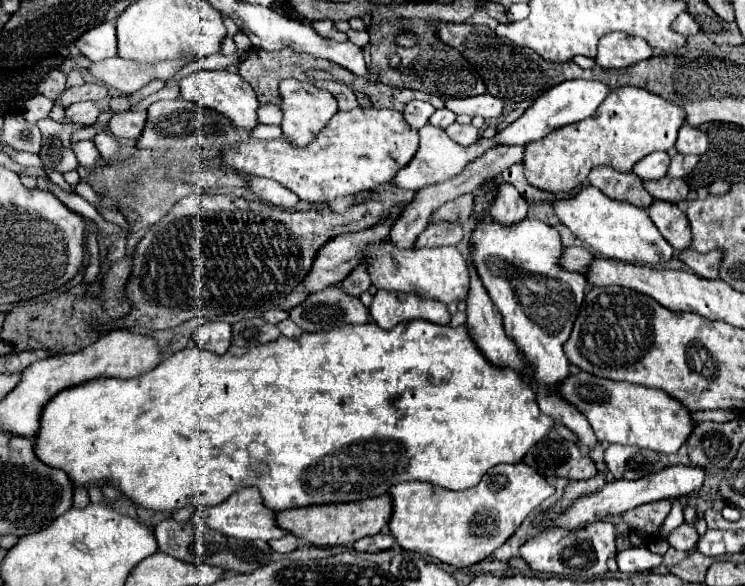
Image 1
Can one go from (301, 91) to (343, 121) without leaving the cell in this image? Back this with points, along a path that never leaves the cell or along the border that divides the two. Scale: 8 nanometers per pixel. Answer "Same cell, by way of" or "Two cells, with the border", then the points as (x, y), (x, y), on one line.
Two cells, with the border (308, 145), (317, 136), (317, 133), (321, 132), (321, 129), (325, 129), (325, 125), (332, 119), (332, 116), (339, 112)

